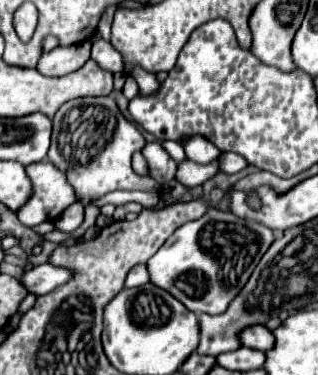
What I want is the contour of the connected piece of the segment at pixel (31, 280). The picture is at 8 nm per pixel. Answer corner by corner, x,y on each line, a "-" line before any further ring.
43,263
33,269
23,271
19,283
27,289
27,293
33,293
39,297
39,295
45,295
45,293
53,291
55,287
63,285
65,281
69,281
69,277
71,277
71,271
67,271
63,267
55,267
51,263

